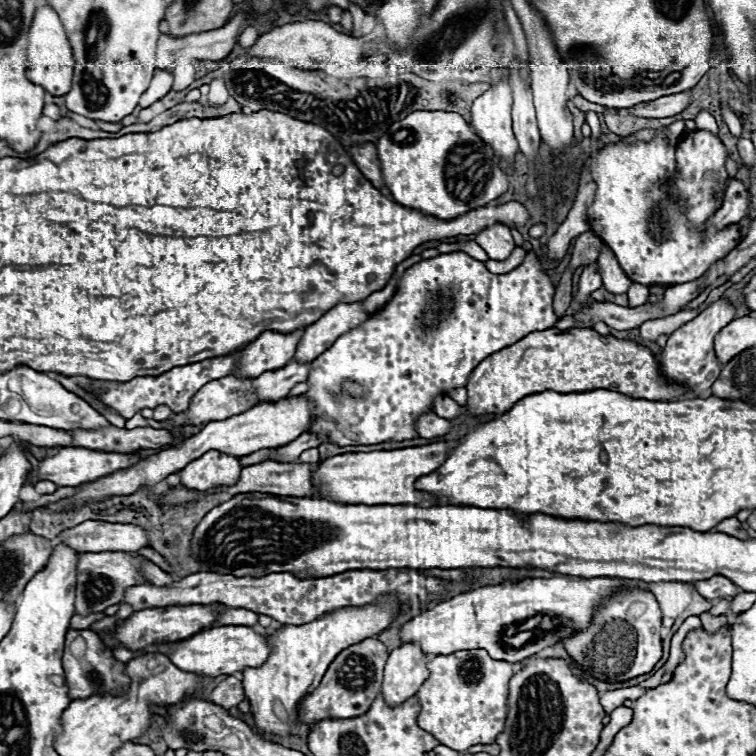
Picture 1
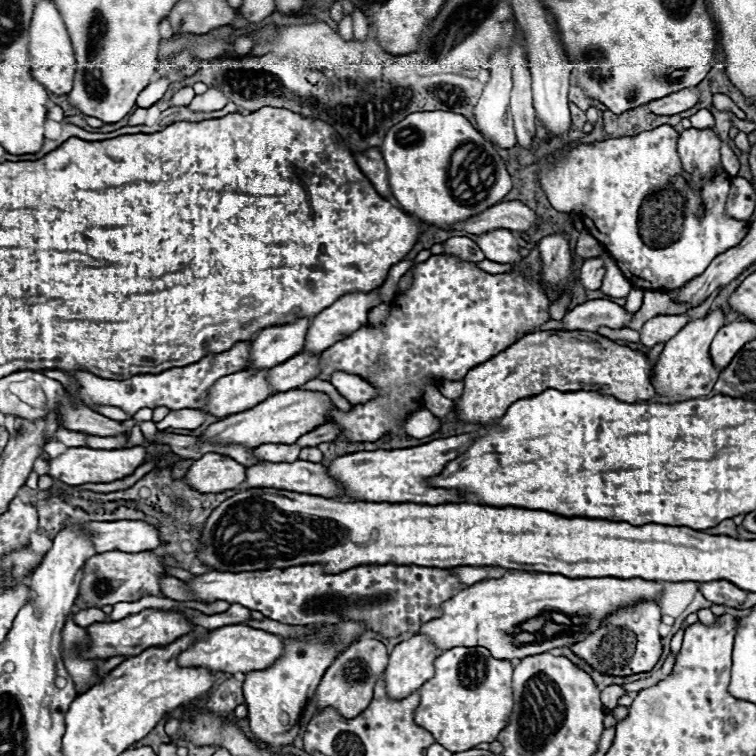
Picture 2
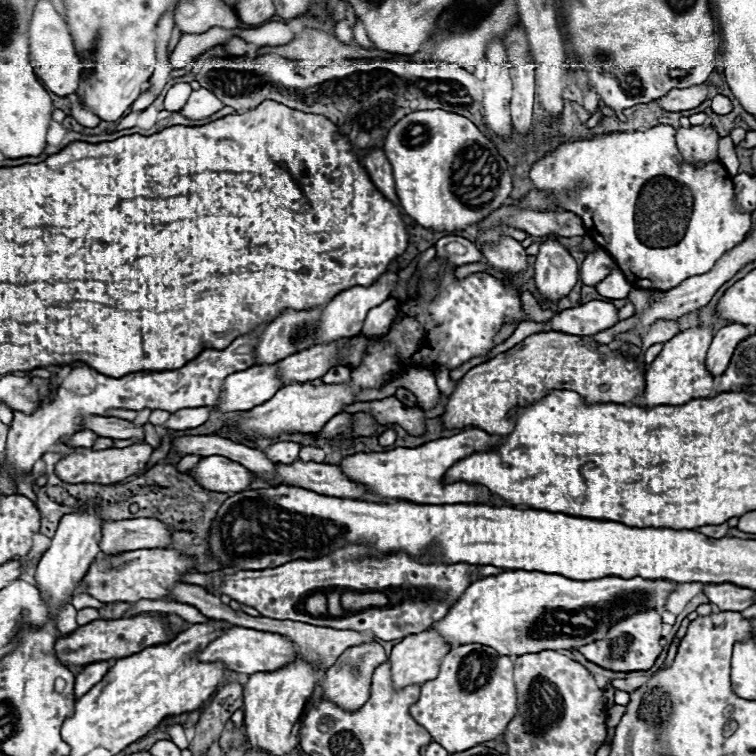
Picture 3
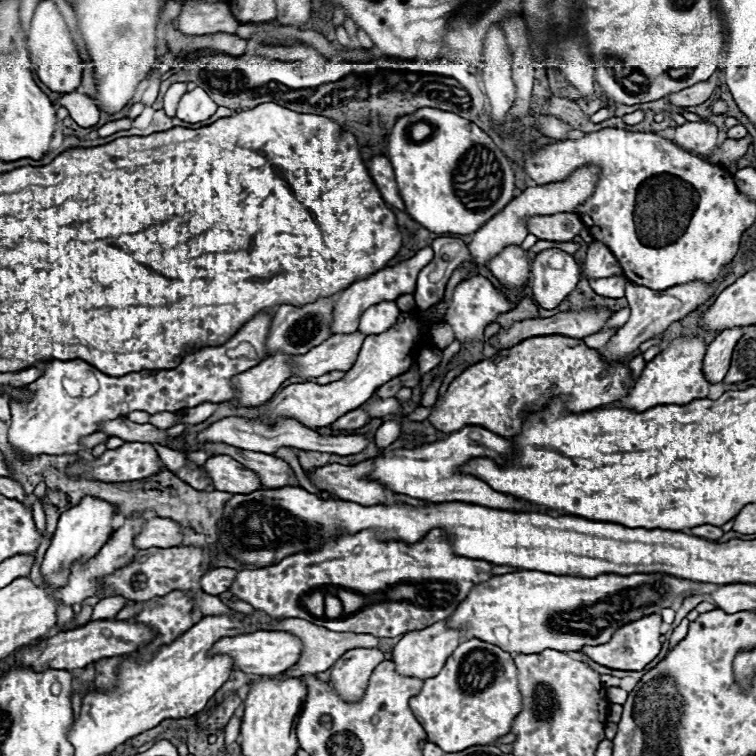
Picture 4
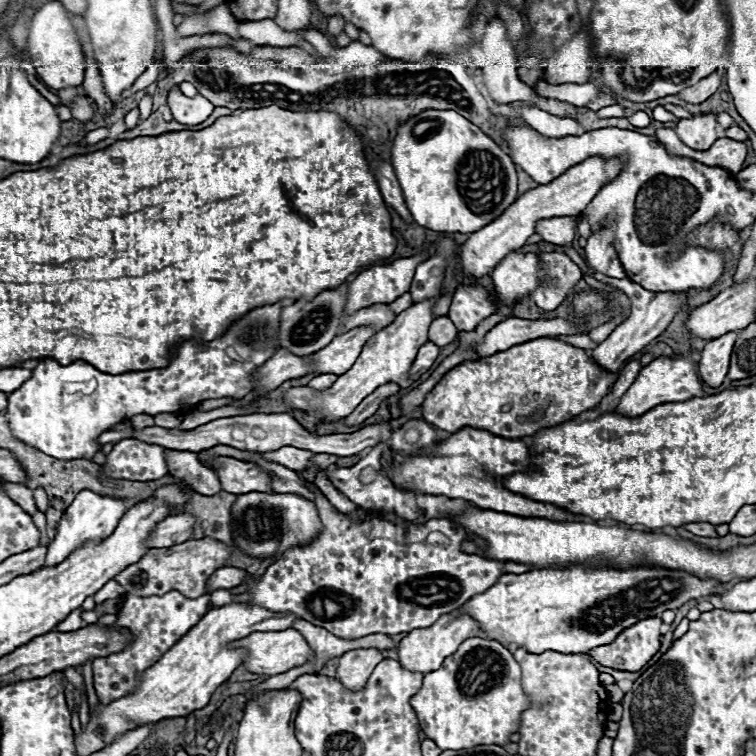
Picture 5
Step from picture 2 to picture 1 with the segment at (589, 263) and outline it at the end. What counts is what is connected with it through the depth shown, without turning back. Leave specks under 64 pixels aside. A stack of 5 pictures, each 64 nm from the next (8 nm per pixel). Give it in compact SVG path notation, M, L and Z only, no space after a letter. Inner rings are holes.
M590 264L584 268L582 276L580 276L580 282L578 282L578 292L574 296L574 300L580 304L580 306L586 306L588 304L588 298L594 290L598 290L602 286L602 278L598 274L598 264Z

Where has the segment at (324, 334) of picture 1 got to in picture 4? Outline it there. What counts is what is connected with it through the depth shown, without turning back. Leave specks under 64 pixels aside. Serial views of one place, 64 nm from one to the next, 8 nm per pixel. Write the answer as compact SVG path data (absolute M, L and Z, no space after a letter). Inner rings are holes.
M424 248L420 250L414 258L406 260L406 262L400 262L396 266L390 266L390 268L382 268L378 270L376 274L372 274L370 278L366 280L360 280L360 282L354 282L352 286L348 286L336 300L334 300L334 310L332 310L332 322L330 322L330 332L332 336L334 334L352 334L358 330L358 322L360 322L360 316L364 314L364 310L368 310L368 306L372 304L378 304L378 302L384 302L384 300L396 300L398 296L402 294L414 294L416 290L416 278L420 274L420 270L424 266L430 264L434 252L432 248Z

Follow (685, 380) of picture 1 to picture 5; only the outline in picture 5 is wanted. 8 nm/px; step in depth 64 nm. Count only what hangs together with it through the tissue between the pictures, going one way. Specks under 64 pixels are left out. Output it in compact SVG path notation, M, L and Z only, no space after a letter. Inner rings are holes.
M688 350L684 354L672 354L672 356L660 356L652 360L648 366L644 366L636 378L636 382L628 388L628 392L622 396L616 412L624 416L640 416L658 404L666 402L686 402L696 396L704 396L704 382L698 376L698 354L696 350Z

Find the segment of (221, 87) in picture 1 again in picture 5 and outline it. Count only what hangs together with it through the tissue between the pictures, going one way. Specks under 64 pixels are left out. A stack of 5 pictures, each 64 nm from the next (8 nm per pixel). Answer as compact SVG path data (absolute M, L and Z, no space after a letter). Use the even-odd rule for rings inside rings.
M174 90L168 94L168 106L172 108L174 120L180 124L188 124L188 126L204 122L214 110L214 104L208 102L202 94L188 98L180 90Z

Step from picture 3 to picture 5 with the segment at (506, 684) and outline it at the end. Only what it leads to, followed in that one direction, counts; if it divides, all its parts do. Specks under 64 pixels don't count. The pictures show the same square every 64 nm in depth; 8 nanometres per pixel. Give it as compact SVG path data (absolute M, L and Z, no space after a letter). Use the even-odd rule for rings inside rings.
M468 638L460 648L450 654L442 668L424 676L422 688L410 698L412 708L420 720L420 728L428 740L434 740L440 750L464 750L478 744L508 744L508 736L518 730L520 714L528 708L528 696L520 686L520 666L514 656L496 640L486 638Z

